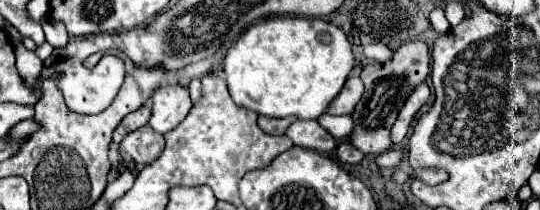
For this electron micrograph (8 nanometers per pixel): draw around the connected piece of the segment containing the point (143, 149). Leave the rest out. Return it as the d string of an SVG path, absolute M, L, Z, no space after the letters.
M145 125L145 127L129 133L123 139L119 153L127 165L133 165L133 163L145 165L145 163L155 161L161 155L163 147L165 147L163 135L153 131L149 125Z

